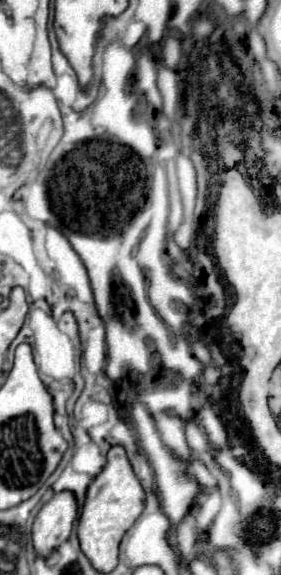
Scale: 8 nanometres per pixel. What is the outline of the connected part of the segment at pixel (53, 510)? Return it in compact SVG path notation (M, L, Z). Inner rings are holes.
M59 491L47 501L33 523L33 545L37 555L47 557L55 547L69 539L77 519L77 499L73 491Z

